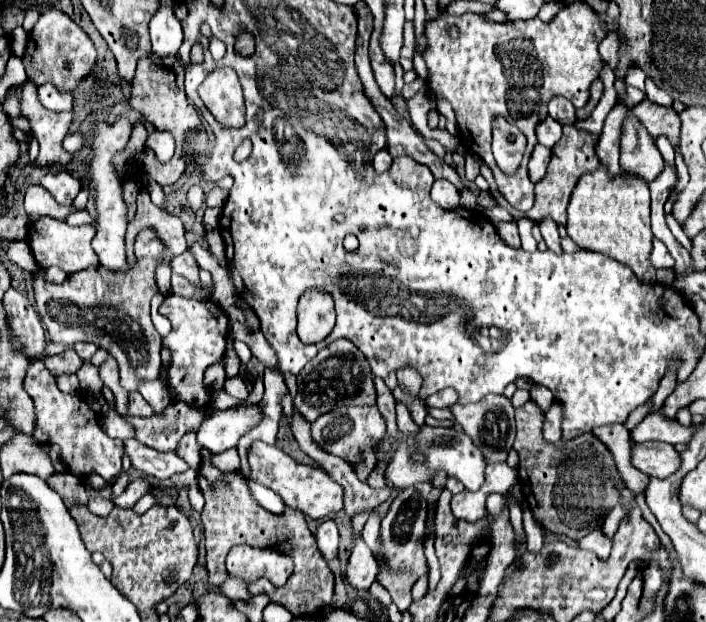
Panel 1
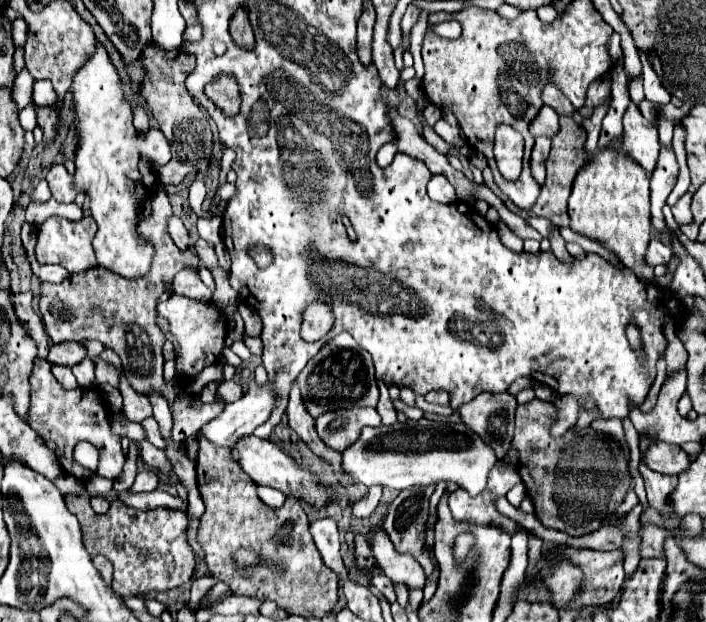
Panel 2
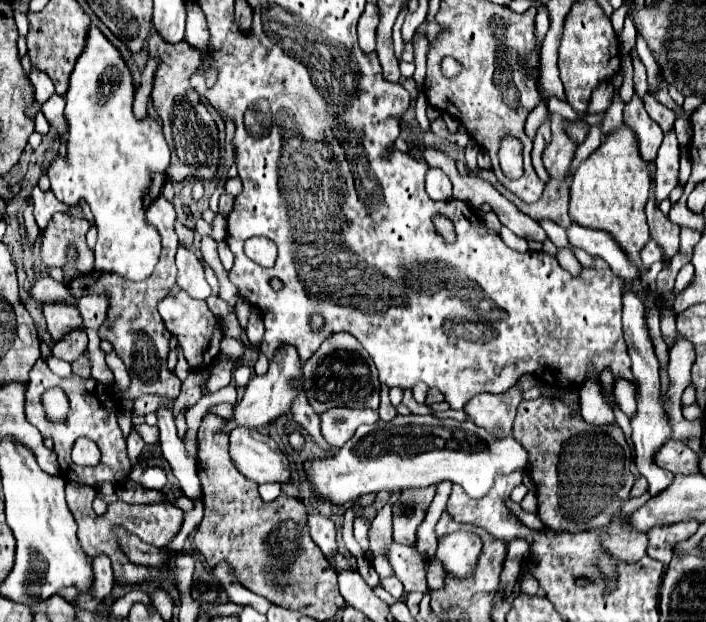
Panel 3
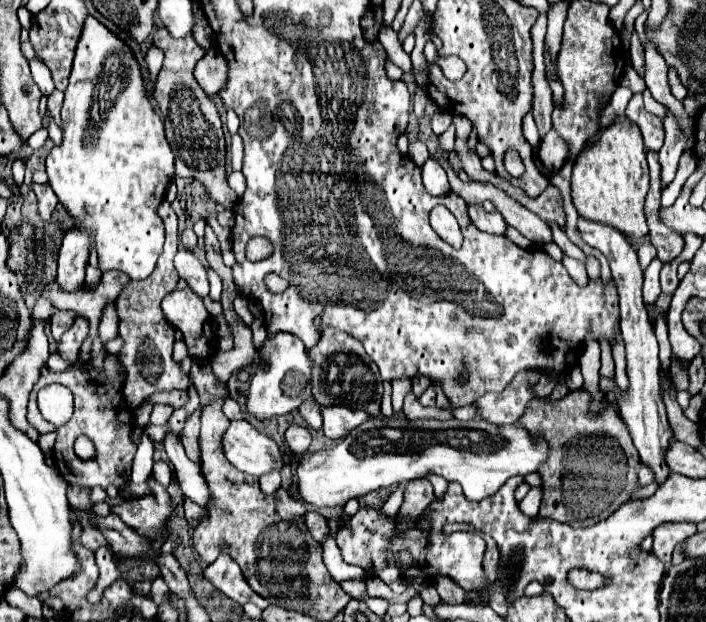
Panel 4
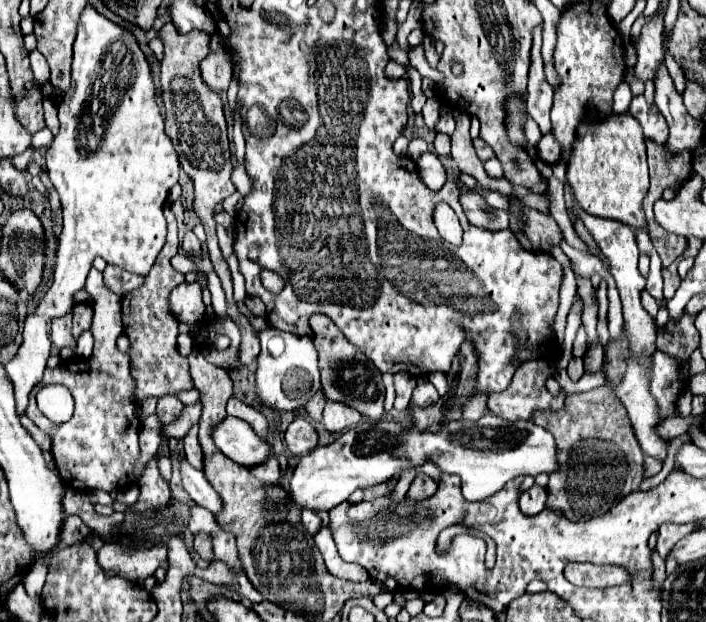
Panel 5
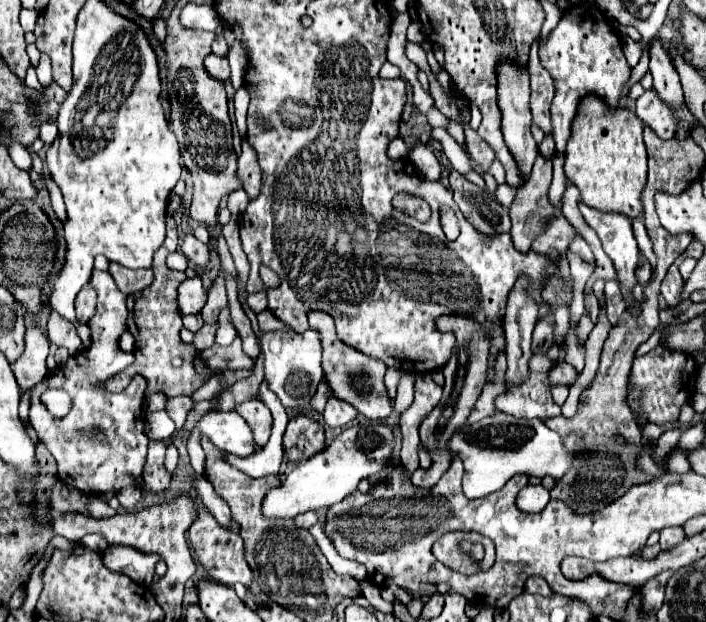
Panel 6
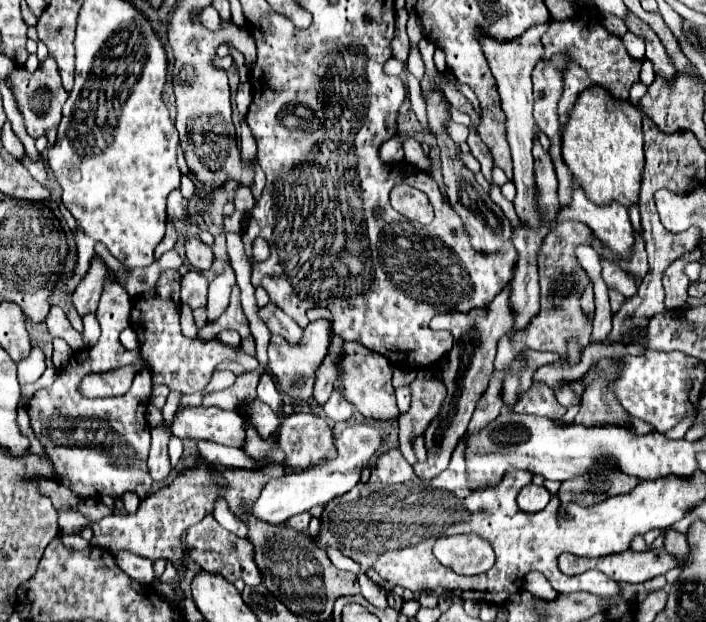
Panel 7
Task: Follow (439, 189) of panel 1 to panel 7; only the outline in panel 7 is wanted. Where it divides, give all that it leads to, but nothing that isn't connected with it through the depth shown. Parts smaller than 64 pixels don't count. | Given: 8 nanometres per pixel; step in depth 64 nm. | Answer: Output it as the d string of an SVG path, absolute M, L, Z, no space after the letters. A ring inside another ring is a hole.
M412 136L402 138L402 148L404 148L404 156L406 156L408 164L412 164L420 170L430 170L430 158L422 152L422 146L416 138L412 138Z

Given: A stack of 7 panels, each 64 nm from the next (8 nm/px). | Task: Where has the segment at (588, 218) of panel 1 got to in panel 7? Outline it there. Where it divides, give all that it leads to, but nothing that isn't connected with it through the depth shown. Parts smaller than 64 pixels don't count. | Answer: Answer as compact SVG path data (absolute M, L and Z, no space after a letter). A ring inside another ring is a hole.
M602 86L582 90L574 102L574 108L568 110L568 120L562 134L562 156L592 202L608 204L616 200L624 206L636 204L640 174L644 168L640 108L630 100L614 98Z

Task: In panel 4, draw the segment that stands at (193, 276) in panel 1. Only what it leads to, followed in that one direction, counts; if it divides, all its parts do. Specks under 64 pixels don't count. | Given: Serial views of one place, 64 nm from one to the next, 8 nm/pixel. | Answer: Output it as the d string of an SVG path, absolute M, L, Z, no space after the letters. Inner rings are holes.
M164 200L158 208L158 214L166 226L166 242L158 258L158 264L146 280L130 282L130 286L122 290L120 296L116 298L116 310L120 318L120 336L124 338L124 348L120 350L118 356L124 362L124 368L128 372L128 378L124 384L124 398L130 410L140 406L148 396L152 396L158 390L174 390L174 388L186 390L190 386L190 378L182 370L182 364L174 362L172 358L172 348L176 342L174 328L168 324L160 308L162 298L168 292L172 292L178 284L178 272L172 264L172 258L178 250L178 224L176 224L176 214L170 208L170 202ZM60 310L50 318L50 330L52 330L52 336L56 342L60 342L62 334L72 326L74 318L76 318L76 312L72 312L72 310Z

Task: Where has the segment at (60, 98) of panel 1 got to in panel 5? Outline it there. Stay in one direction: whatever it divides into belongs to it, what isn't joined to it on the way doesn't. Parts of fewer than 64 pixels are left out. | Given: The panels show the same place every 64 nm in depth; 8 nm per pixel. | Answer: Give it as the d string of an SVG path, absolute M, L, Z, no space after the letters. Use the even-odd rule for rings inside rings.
M32 50L30 52L30 62L32 62L32 72L34 72L34 78L44 84L48 78L50 78L50 70L48 70L48 64L46 60L42 58L42 54L38 50Z

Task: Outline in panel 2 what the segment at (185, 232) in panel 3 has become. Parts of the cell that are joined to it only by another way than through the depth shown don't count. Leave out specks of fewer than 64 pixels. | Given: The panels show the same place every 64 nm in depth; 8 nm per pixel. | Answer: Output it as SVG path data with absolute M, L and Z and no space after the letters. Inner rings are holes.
M172 216L170 220L168 220L168 230L170 230L170 236L174 238L174 242L176 242L176 246L180 248L180 250L188 250L188 240L190 240L190 234L188 234L188 230L186 230L186 226L182 224L182 220L178 216Z

